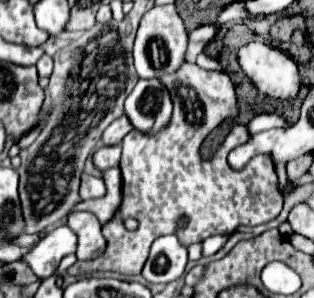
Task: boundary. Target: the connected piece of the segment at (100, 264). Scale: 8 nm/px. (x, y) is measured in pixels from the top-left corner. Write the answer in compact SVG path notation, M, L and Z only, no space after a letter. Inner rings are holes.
M185 61L175 73L157 77L165 89L171 95L173 101L173 115L167 127L161 131L149 135L143 131L133 129L131 121L127 117L115 119L103 133L105 145L123 145L123 157L121 157L121 173L123 173L123 201L119 205L119 211L113 221L103 225L103 235L107 241L107 249L103 255L91 261L77 261L67 273L69 275L87 275L93 271L115 271L121 275L139 275L151 243L161 235L177 235L183 245L205 241L211 235L225 235L233 233L239 225L259 225L275 219L283 207L283 195L277 191L277 175L275 165L267 155L257 155L249 161L249 165L240 171L233 171L227 163L227 153L215 153L209 159L201 157L201 143L203 139L219 127L225 119L239 115L235 85L229 79L227 73L219 71L203 71L201 67ZM135 217L139 221L139 227L135 231L127 231L123 225L123 219ZM185 219L183 225L179 221Z

